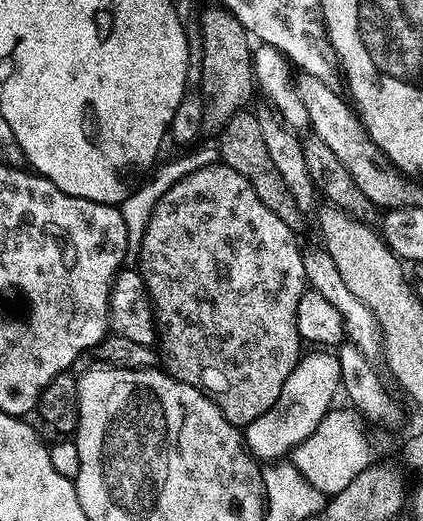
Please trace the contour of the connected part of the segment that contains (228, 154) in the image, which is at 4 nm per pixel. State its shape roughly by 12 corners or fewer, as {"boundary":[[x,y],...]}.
{"boundary":[[240,110],[219,130],[220,163],[292,229],[303,220],[283,186],[260,119]]}

